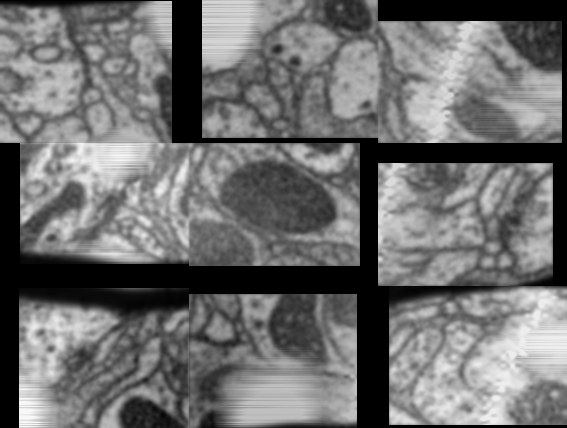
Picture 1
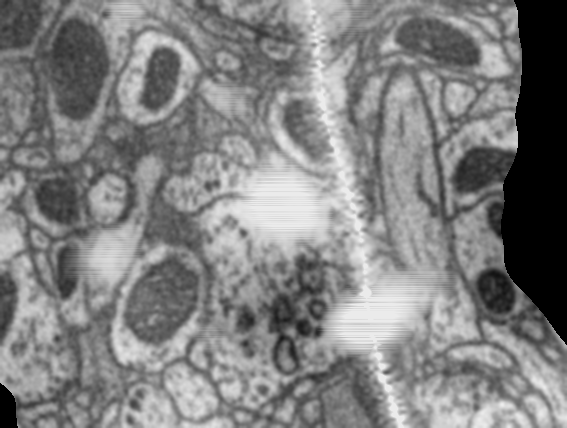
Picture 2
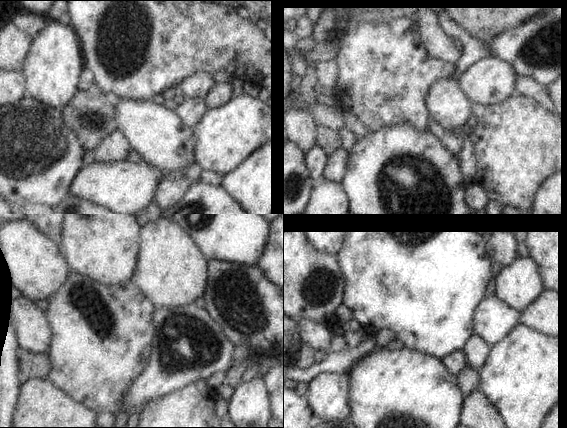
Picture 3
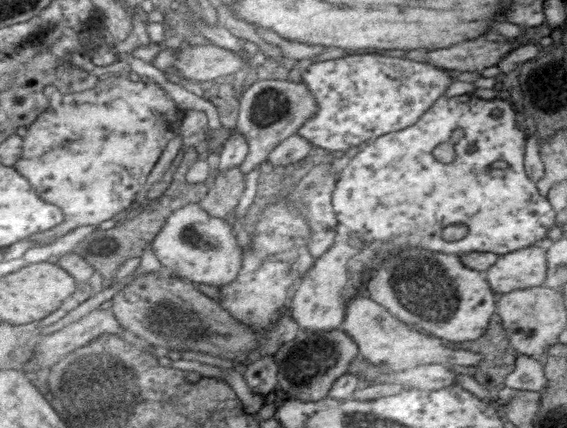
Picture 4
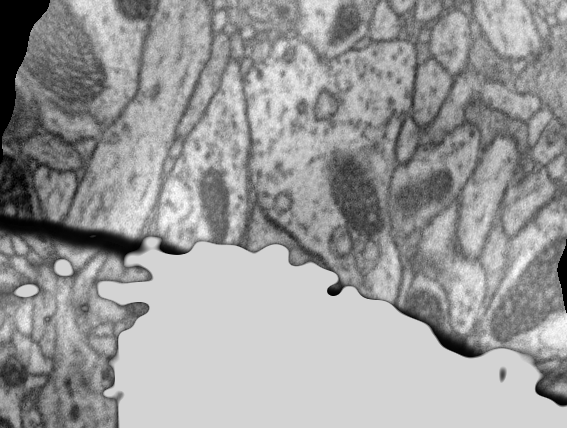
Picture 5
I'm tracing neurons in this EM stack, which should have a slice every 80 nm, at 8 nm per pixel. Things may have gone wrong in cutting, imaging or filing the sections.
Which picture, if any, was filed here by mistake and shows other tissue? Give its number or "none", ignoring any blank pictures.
3

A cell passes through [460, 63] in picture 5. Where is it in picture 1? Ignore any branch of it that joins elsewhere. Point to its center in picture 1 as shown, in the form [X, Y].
[99, 119]

